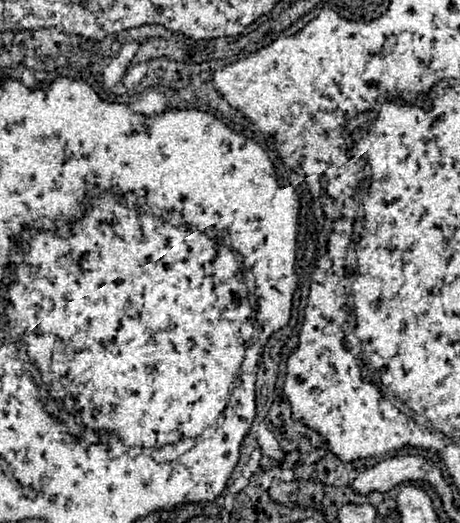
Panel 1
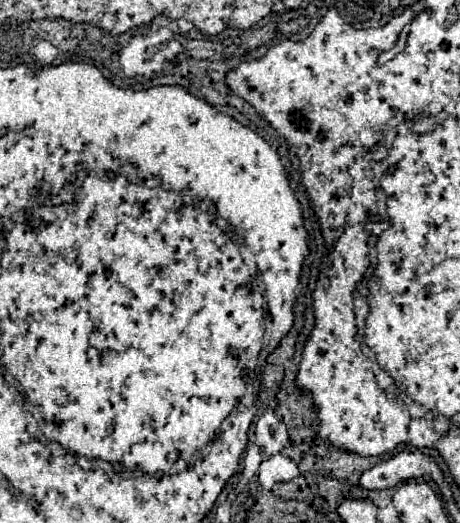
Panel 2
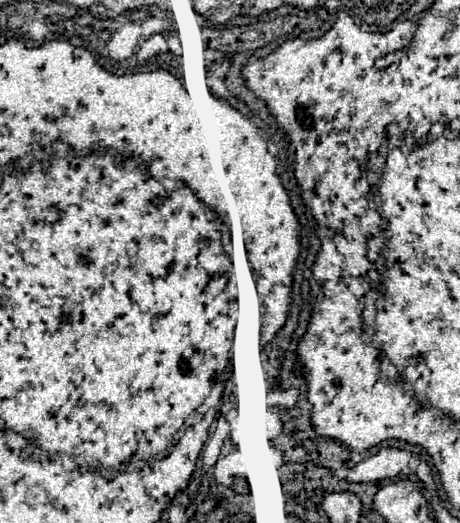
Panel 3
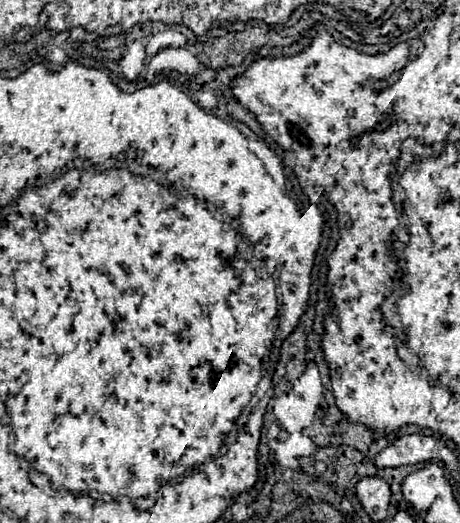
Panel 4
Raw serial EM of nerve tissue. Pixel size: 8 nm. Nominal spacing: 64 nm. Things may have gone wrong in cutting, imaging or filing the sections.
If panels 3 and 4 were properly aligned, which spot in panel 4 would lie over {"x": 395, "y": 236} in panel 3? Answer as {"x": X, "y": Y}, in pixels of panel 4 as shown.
{"x": 404, "y": 228}

